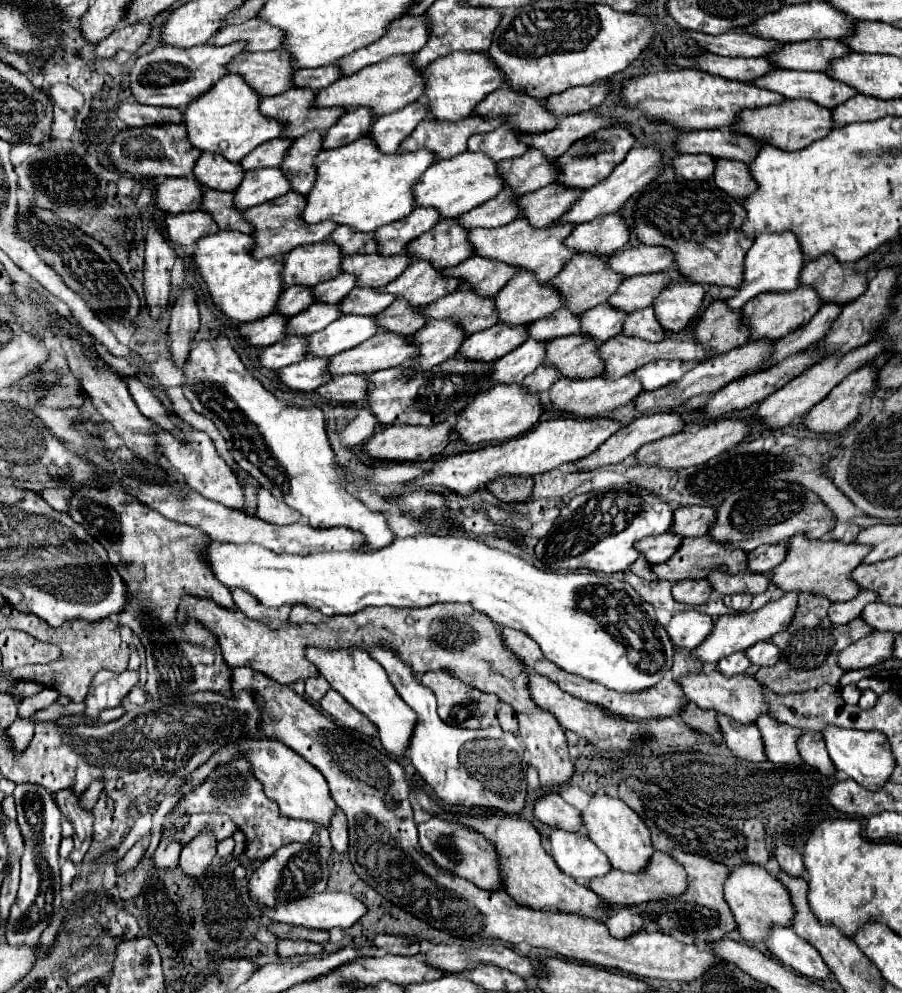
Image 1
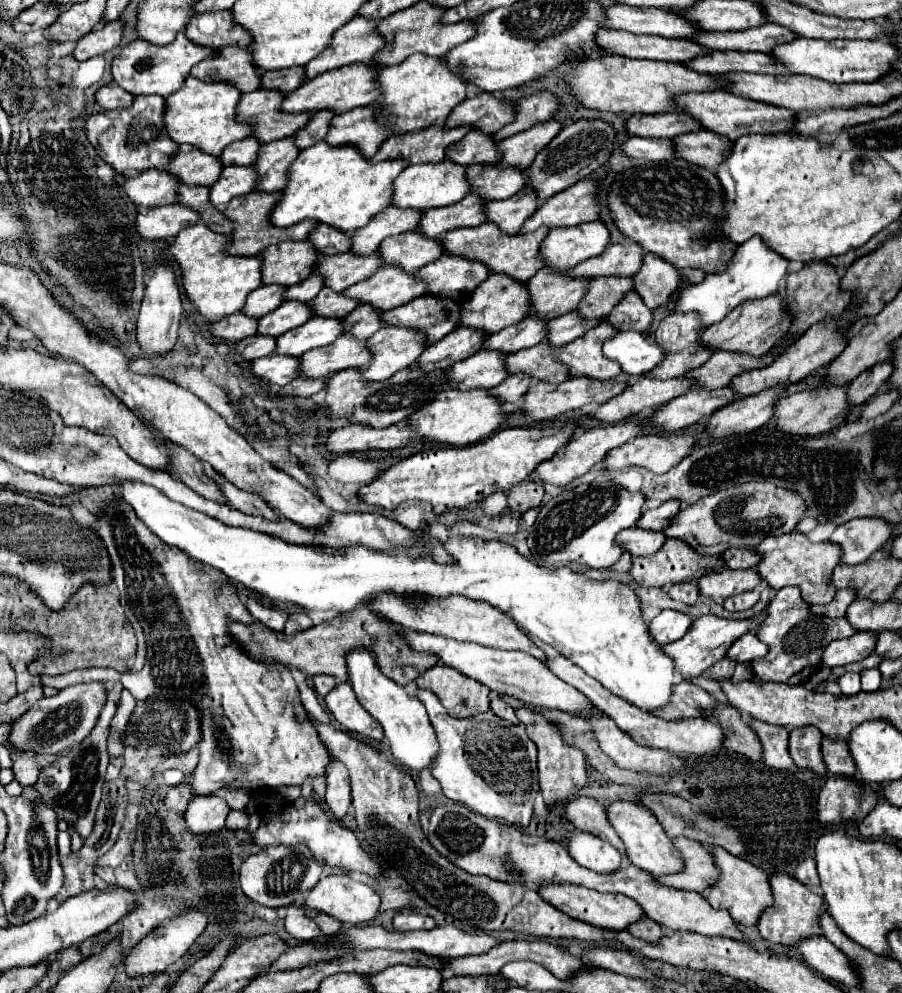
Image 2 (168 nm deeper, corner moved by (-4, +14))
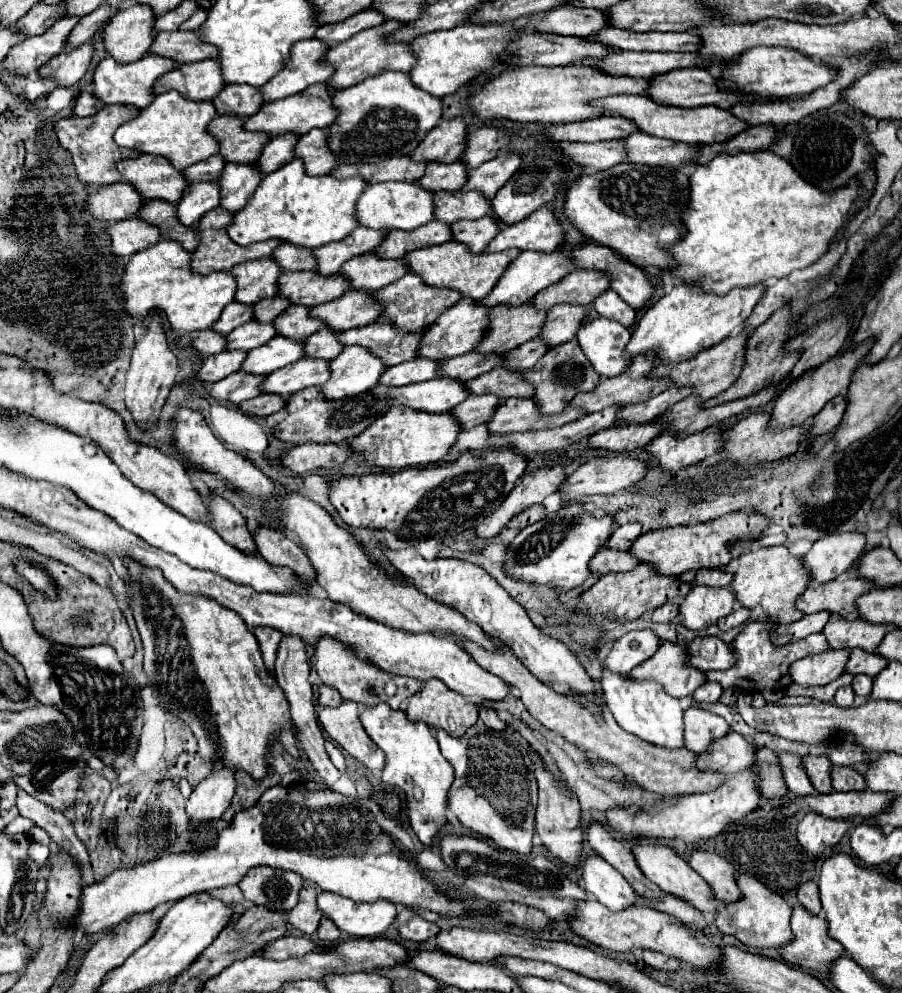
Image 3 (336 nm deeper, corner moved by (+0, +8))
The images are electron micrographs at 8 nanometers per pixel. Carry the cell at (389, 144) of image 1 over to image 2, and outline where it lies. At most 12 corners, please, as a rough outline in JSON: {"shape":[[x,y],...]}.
{"shape":[[375,106],[337,114],[325,142],[359,146],[363,158],[379,150],[385,130]]}

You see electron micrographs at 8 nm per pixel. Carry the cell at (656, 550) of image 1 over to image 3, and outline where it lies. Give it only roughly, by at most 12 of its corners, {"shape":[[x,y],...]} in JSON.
{"shape":[[601,548],[591,572],[627,572],[641,562],[631,550]]}

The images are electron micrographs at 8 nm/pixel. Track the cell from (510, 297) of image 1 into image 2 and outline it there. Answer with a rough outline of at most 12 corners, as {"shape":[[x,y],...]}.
{"shape":[[489,274],[461,306],[457,326],[495,334],[521,322],[521,282]]}

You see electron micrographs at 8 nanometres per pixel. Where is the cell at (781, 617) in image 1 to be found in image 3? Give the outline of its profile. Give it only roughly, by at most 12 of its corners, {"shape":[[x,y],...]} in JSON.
{"shape":[[663,642],[635,666],[675,698],[691,696],[705,672],[689,664],[687,646]]}

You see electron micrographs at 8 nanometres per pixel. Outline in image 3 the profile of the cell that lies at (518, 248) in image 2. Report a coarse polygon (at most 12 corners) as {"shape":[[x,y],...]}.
{"shape":[[449,240],[409,252],[425,284],[483,300],[521,250]]}

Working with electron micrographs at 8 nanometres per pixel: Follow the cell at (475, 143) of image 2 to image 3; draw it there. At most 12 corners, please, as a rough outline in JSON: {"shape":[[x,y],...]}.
{"shape":[[429,162],[419,180],[433,192],[461,190],[467,166]]}

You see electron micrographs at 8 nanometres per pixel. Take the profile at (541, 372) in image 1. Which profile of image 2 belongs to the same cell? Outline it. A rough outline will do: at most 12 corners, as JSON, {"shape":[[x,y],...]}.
{"shape":[[513,374],[507,382],[489,388],[503,404],[517,402],[529,388],[531,378]]}

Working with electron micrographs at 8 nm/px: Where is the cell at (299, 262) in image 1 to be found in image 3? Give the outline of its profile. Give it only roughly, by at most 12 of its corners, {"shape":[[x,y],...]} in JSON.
{"shape":[[273,258],[243,262],[235,300],[255,304],[279,292],[285,270]]}

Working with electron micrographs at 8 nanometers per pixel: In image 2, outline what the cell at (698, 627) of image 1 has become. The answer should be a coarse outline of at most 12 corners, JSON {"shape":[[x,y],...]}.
{"shape":[[663,610],[647,624],[659,646],[683,638],[691,618]]}

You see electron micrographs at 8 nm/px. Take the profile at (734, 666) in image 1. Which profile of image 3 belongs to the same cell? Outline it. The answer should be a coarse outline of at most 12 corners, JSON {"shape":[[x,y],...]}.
{"shape":[[705,682],[693,694],[697,702],[717,702],[719,682]]}

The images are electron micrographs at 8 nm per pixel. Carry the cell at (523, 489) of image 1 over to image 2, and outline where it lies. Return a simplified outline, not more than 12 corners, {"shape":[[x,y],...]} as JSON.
{"shape":[[521,482],[507,494],[511,512],[541,506],[541,482]]}

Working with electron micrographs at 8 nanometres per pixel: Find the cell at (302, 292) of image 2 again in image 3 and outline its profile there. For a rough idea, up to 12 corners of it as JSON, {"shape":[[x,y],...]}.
{"shape":[[273,296],[255,304],[259,322],[273,322],[291,302]]}

